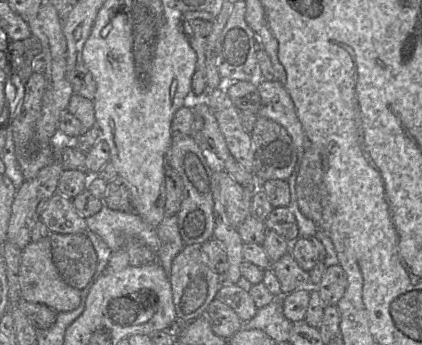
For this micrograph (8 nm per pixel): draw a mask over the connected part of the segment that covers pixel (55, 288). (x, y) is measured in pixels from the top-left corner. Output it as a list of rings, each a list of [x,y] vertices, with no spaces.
[[[49,238],[31,241],[20,255],[20,299],[31,303],[48,306],[56,312],[75,310],[81,302],[81,290],[68,285],[59,274],[53,263],[53,256]]]

